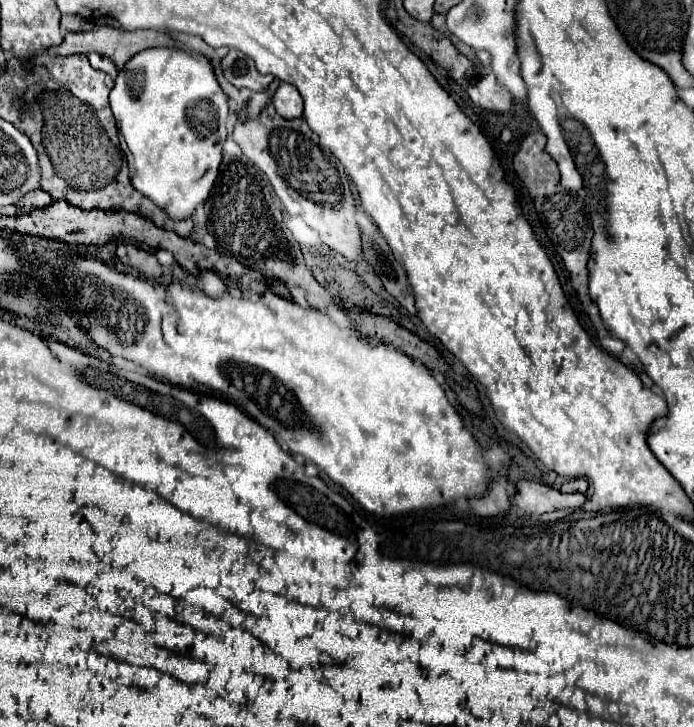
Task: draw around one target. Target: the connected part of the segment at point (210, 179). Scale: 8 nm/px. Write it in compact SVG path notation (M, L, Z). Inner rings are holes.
M151 48L135 54L115 78L111 110L117 120L121 142L129 162L129 178L137 192L151 198L173 220L191 218L199 204L205 204L219 174L221 148L227 136L227 96L217 84L211 62L187 50Z

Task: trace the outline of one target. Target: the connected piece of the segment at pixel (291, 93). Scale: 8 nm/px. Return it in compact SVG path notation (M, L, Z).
M281 82L281 86L277 88L275 96L273 96L273 104L279 116L291 120L291 118L301 118L303 116L303 102L301 102L301 94L295 86Z

